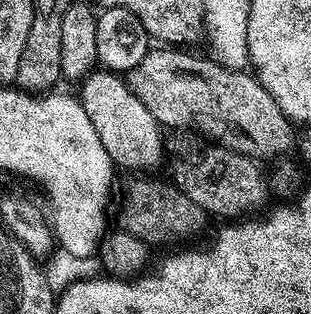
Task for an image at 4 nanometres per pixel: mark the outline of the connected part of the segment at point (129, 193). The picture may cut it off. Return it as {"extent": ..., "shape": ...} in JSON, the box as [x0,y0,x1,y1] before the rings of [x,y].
{"extent":[115,175,206,247],"shape":[[[156,175],[129,176],[132,178],[124,185],[115,224],[149,247],[194,236],[206,220],[204,209],[198,207],[198,203],[190,203],[190,199],[186,199],[186,195],[182,195],[182,191],[178,191],[178,187],[171,180],[159,181],[152,176]]]}

